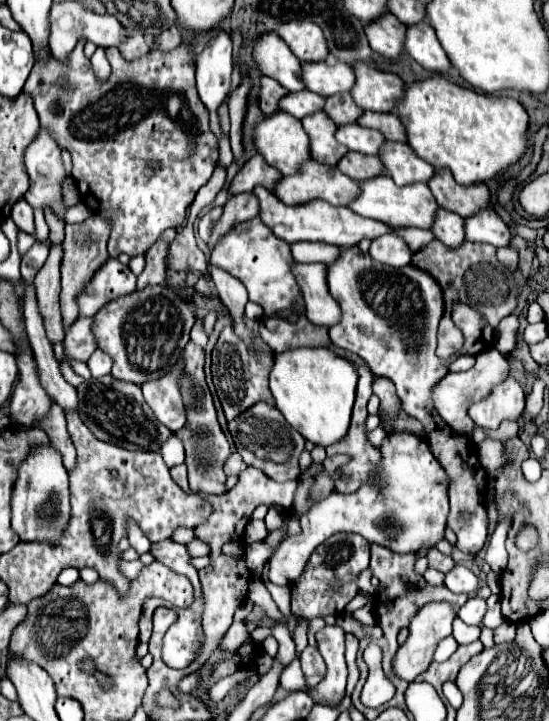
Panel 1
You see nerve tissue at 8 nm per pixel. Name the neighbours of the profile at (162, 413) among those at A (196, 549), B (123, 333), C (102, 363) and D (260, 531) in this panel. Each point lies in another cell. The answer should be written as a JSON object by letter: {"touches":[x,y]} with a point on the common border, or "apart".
{"A":"apart","B":{"touches":[160,376]},"C":"apart","D":"apart"}

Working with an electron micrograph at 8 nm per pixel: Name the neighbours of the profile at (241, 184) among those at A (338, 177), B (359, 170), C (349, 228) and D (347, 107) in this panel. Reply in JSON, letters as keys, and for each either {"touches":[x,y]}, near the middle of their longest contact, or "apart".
{"A":{"touches":[275,183]},"B":"apart","C":{"touches":[263,186]},"D":"apart"}

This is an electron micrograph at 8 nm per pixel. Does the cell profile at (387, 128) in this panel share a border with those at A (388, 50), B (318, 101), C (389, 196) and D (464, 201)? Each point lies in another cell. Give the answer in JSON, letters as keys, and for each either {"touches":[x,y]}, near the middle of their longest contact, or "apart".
{"A":"apart","B":"apart","C":"apart","D":"apart"}

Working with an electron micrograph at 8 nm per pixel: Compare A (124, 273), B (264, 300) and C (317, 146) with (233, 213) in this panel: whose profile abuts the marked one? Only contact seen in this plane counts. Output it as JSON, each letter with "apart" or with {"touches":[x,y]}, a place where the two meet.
{"A":"apart","B":{"touches":[231,227]},"C":"apart"}

